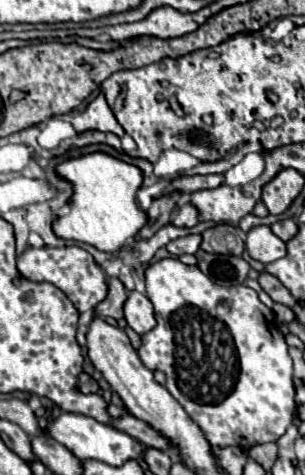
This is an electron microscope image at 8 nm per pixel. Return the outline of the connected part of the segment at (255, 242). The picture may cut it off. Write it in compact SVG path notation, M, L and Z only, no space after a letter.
M255 227L255 229L251 229L247 233L245 247L247 247L249 255L255 261L261 261L265 265L285 257L285 253L287 253L285 243L271 231L271 227Z

